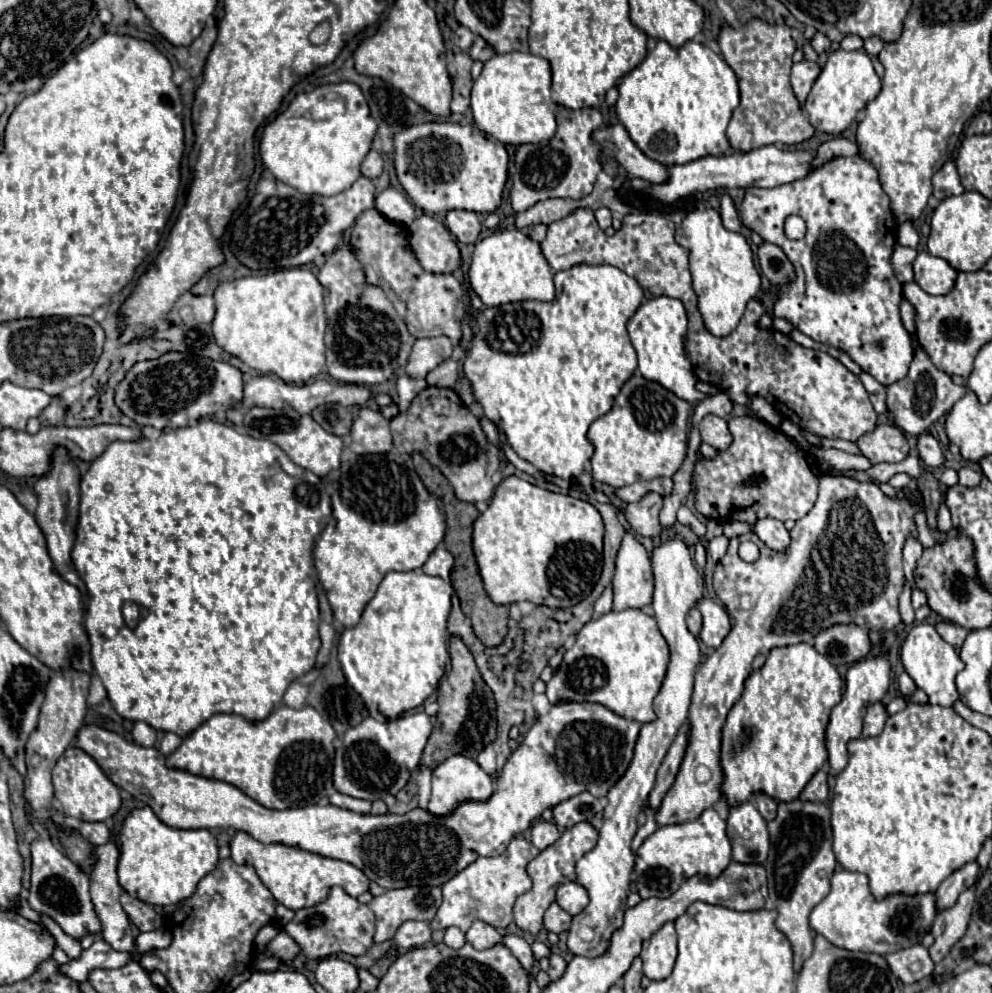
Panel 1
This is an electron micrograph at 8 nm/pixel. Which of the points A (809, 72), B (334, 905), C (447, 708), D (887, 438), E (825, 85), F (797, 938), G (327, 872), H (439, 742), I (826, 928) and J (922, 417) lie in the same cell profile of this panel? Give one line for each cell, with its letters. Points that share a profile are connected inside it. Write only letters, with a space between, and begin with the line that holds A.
A
B
C H
D
E
F
G
I
J

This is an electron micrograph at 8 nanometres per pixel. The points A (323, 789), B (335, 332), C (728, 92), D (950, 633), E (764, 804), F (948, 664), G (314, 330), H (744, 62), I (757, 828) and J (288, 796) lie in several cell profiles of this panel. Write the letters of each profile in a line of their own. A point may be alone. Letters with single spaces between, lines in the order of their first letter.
A J
B
C
D
E
F
G
H
I

